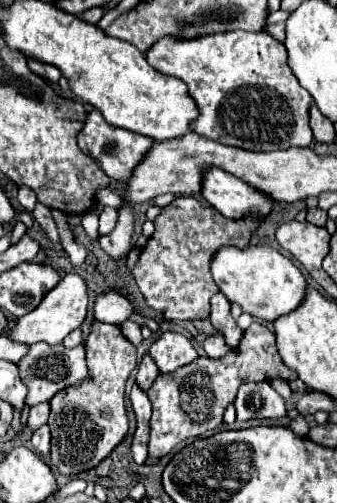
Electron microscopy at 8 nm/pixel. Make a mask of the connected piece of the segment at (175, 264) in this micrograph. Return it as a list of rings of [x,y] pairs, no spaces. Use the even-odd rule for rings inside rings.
[[[189,196],[175,198],[155,218],[155,232],[131,270],[147,304],[159,310],[165,320],[205,320],[209,316],[209,300],[219,292],[209,270],[209,258],[223,246],[245,248],[259,224],[255,218],[223,218],[215,208],[203,208],[199,200]]]

